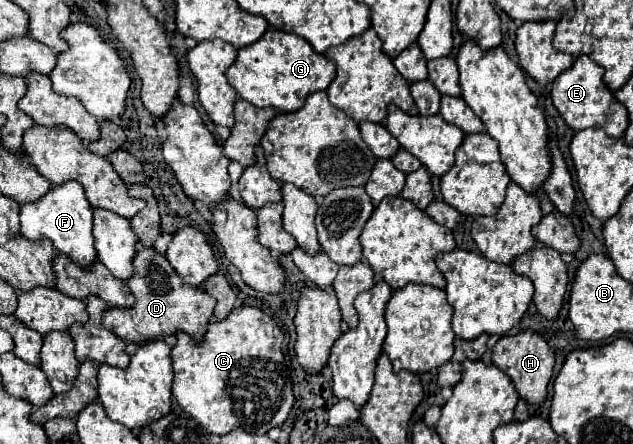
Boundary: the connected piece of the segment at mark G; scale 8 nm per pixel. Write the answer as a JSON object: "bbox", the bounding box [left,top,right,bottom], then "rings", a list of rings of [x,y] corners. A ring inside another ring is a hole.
{"bbox":[226,28,336,112],"rings":[[[268,28],[260,40],[240,48],[234,64],[226,70],[230,86],[242,100],[260,108],[272,106],[278,112],[298,110],[306,96],[316,90],[326,90],[336,76],[336,66],[324,54],[312,50],[312,46],[296,34],[288,34],[276,28]]]}

